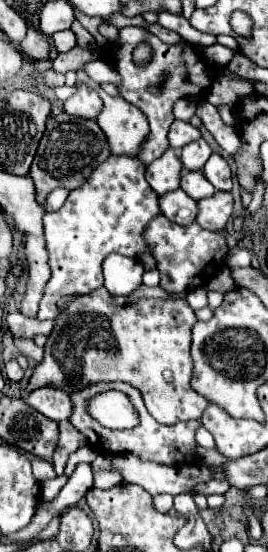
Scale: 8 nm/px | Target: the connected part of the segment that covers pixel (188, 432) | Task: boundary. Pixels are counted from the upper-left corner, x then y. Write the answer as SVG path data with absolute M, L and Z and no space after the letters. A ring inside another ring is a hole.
M96 383L96 387L92 385L92 387L88 387L88 389L80 391L80 393L74 393L72 395L72 403L74 403L74 413L70 417L70 423L80 433L84 433L92 443L98 443L100 441L100 453L114 455L114 453L128 451L128 453L140 455L144 459L156 459L158 463L170 463L170 465L182 463L182 461L192 461L194 459L194 431L198 429L200 421L188 421L188 423L176 423L176 425L160 425L146 411L146 405L142 401L140 391L132 389L126 383ZM108 389L124 391L128 395L128 399L132 399L132 405L136 407L136 413L140 415L140 423L136 427L132 427L132 429L106 429L106 427L100 427L96 421L86 419L86 399L92 399L92 395L98 395L100 391L108 391Z

